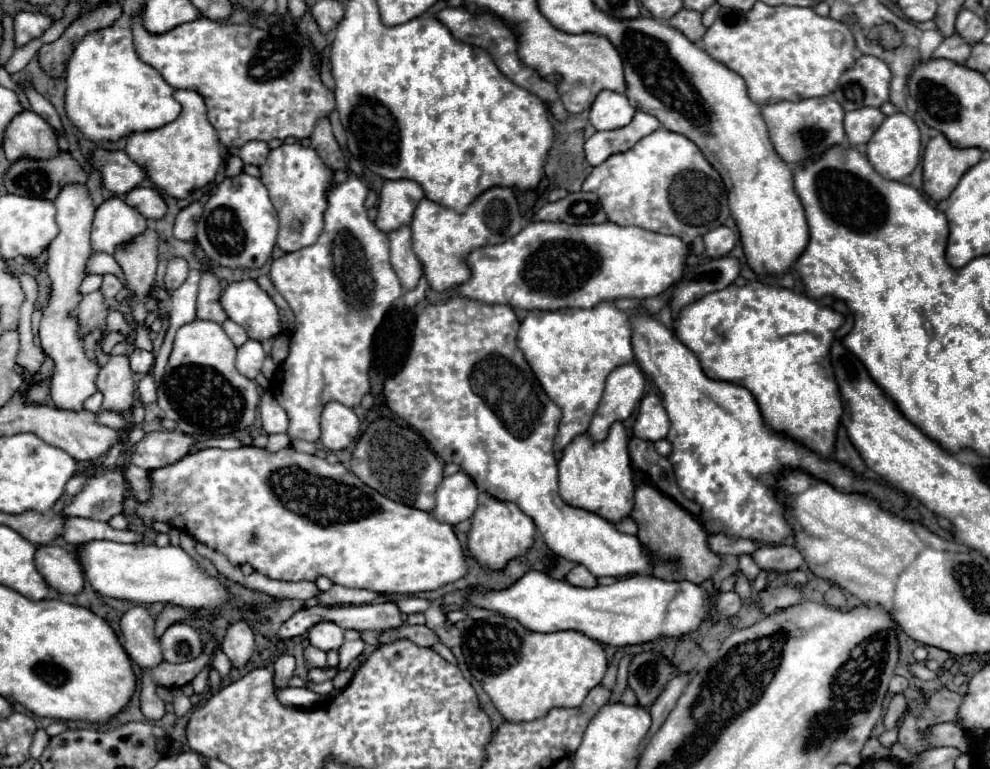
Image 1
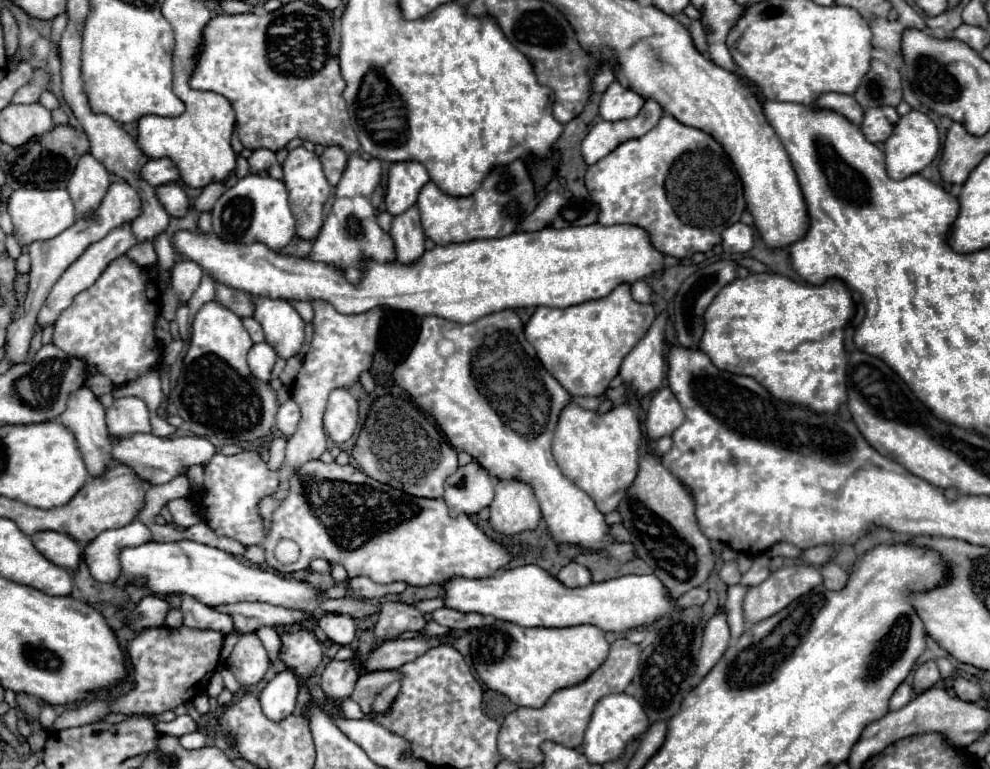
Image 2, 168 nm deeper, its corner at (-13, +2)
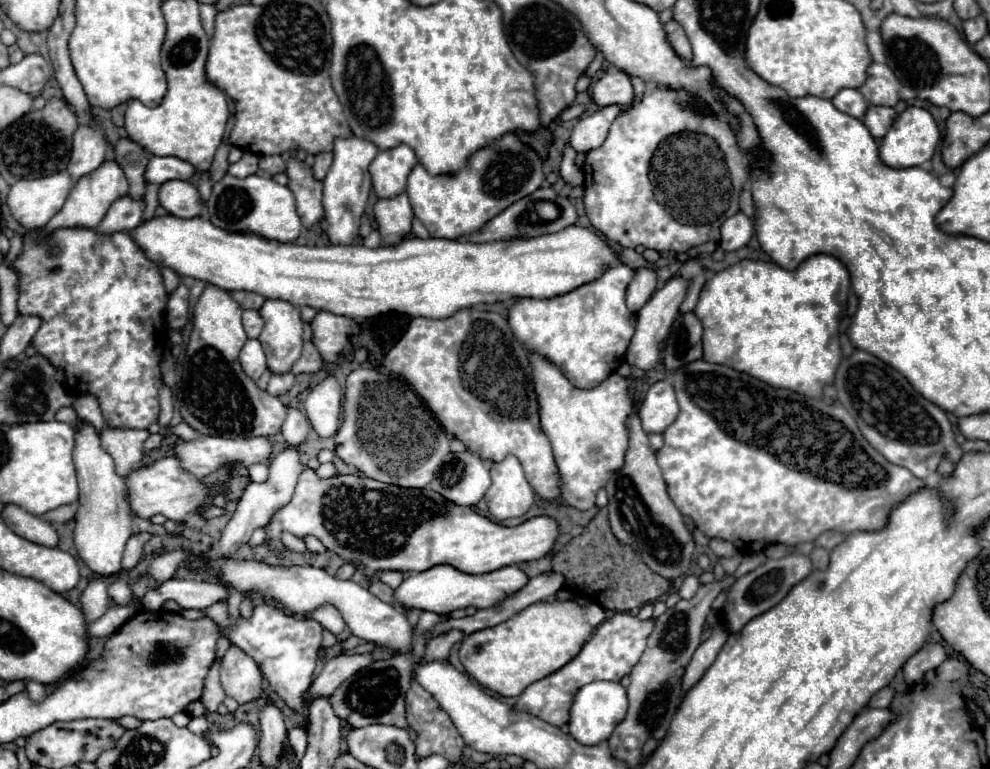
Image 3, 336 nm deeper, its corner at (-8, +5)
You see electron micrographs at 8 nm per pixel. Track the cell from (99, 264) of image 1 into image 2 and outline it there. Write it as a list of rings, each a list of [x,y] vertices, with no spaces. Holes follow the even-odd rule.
[[[125,223],[125,225],[119,225],[117,229],[111,229],[101,241],[89,245],[89,247],[85,249],[85,253],[83,253],[73,265],[69,265],[69,269],[67,269],[67,271],[59,277],[59,281],[53,285],[53,289],[51,289],[51,293],[49,293],[49,297],[47,297],[47,301],[43,303],[43,307],[41,307],[39,315],[37,315],[37,325],[39,325],[41,329],[45,329],[47,325],[55,323],[57,317],[59,317],[59,313],[61,313],[63,309],[67,309],[67,307],[73,303],[75,295],[81,293],[81,291],[85,291],[89,285],[93,285],[93,281],[97,281],[97,277],[105,271],[105,267],[107,267],[113,259],[125,255],[135,243],[137,243],[137,239],[135,239],[133,233],[131,233],[131,223]]]

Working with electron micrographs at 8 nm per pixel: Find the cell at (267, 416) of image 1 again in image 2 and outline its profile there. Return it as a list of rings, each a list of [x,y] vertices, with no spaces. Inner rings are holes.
[[[287,399],[287,401],[279,407],[279,411],[277,411],[277,429],[289,439],[289,437],[295,433],[299,421],[301,421],[299,405],[297,405],[293,399]]]

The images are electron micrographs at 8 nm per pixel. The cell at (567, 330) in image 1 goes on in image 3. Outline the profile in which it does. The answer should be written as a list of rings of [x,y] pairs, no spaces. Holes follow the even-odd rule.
[[[620,262],[610,266],[596,282],[580,286],[580,290],[572,290],[572,294],[562,294],[560,298],[548,300],[520,298],[510,308],[510,328],[528,352],[548,358],[562,370],[572,386],[582,390],[596,388],[622,362],[634,334],[636,314],[630,312],[624,302],[632,276],[634,270]]]

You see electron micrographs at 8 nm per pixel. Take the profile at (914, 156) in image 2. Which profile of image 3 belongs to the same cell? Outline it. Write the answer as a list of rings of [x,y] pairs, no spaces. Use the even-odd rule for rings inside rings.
[[[908,106],[892,124],[892,128],[888,130],[888,134],[882,138],[880,142],[880,160],[886,166],[892,168],[908,168],[908,166],[920,166],[922,162],[930,160],[936,146],[940,140],[940,130],[932,118],[932,114],[924,108],[916,108],[916,106]]]

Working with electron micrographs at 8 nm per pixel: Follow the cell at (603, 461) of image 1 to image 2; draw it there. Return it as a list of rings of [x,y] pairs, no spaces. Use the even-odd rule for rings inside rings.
[[[571,401],[565,405],[565,409],[561,409],[553,437],[553,455],[561,471],[595,501],[597,509],[601,513],[611,513],[617,509],[625,489],[637,475],[639,439],[639,417],[629,403],[621,403],[611,407],[611,411],[597,413]]]

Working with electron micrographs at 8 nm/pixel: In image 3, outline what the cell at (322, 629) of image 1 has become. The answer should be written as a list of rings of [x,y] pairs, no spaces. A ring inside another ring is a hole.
[[[324,604],[324,606],[316,608],[316,610],[312,612],[312,618],[314,618],[316,622],[320,622],[320,624],[322,624],[326,630],[330,630],[332,634],[340,634],[340,632],[346,628],[346,622],[342,620],[340,612],[338,612],[334,606],[330,606],[330,604]]]

